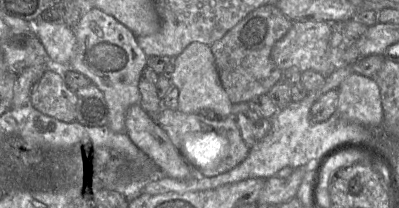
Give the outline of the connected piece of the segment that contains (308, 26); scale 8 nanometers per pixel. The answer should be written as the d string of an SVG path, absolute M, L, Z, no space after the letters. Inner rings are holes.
M294 21L289 31L278 40L271 50L271 59L282 71L296 67L301 72L314 70L326 76L329 58L329 40L333 25L325 21Z

